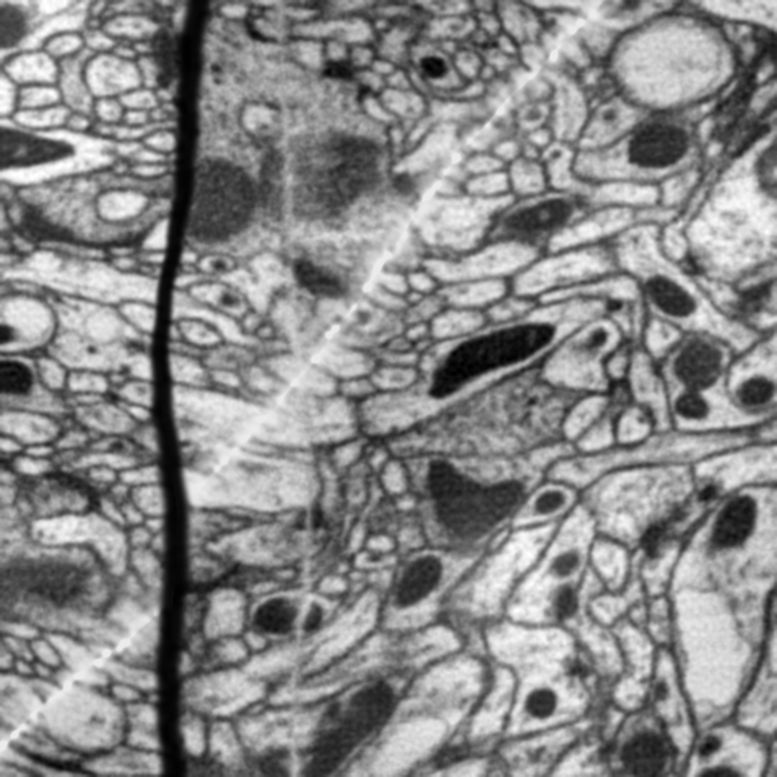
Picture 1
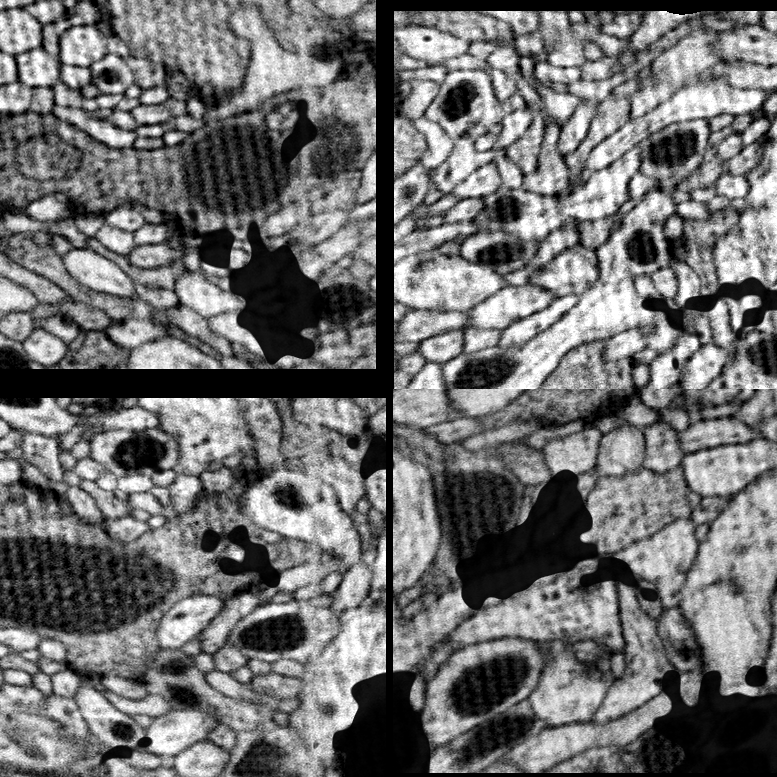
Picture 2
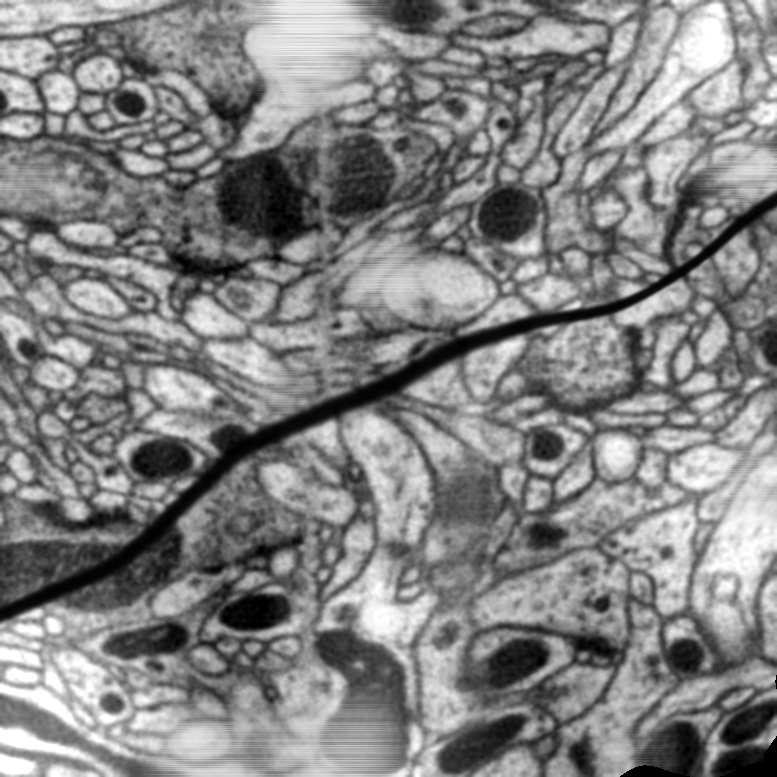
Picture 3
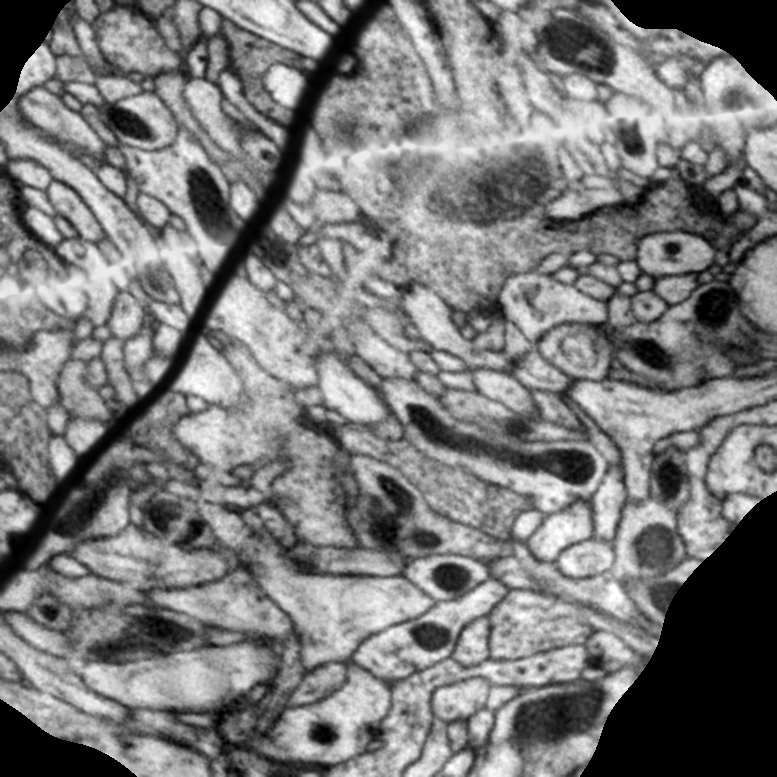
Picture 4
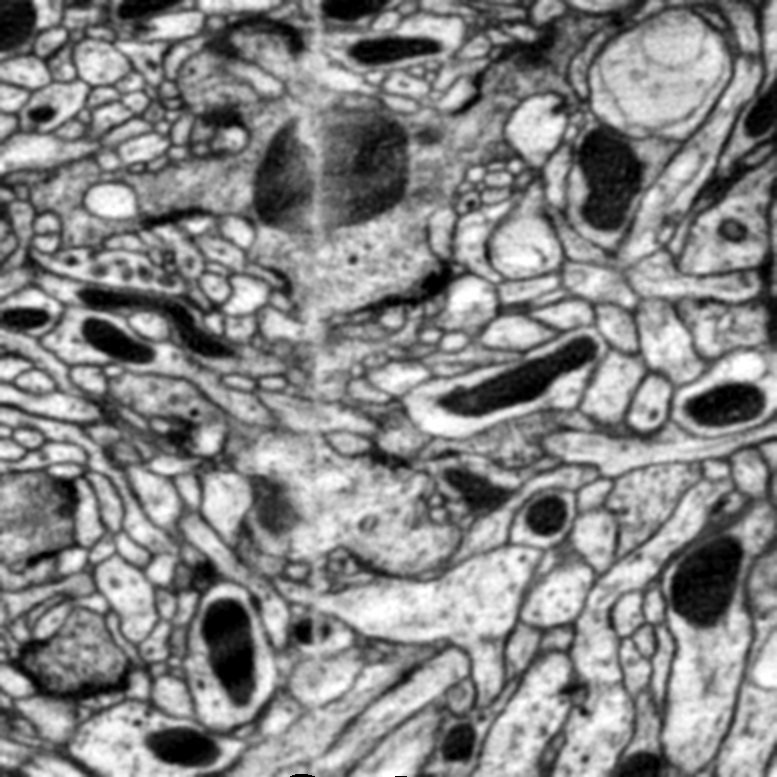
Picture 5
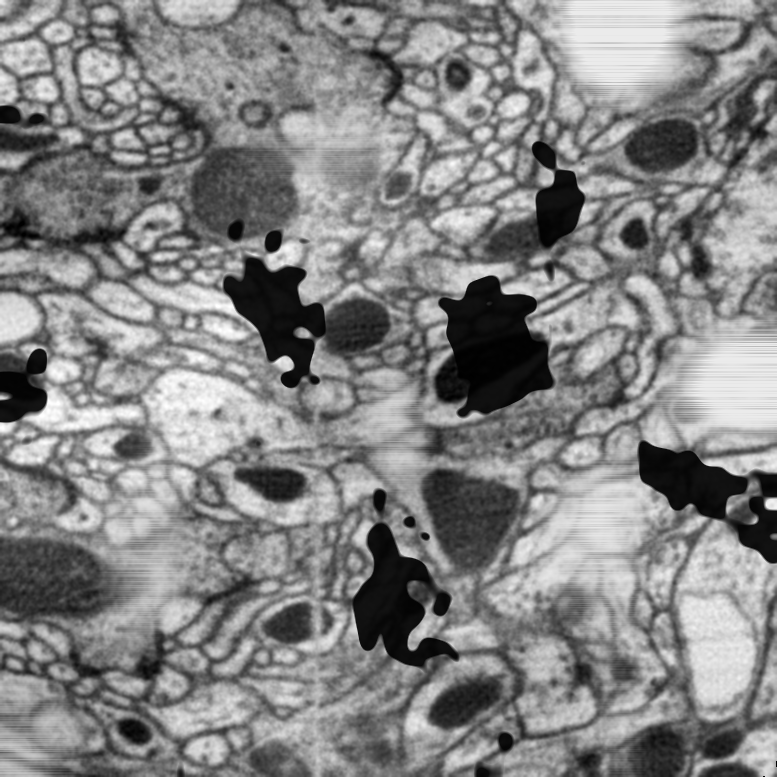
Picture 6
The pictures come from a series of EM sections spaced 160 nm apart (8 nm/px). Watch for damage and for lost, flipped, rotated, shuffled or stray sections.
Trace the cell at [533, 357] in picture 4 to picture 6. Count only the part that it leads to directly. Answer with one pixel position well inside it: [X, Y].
[430, 310]

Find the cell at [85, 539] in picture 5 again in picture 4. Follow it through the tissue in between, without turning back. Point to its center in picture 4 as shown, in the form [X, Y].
[100, 292]

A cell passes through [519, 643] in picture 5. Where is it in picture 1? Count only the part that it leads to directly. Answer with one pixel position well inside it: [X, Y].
[491, 719]

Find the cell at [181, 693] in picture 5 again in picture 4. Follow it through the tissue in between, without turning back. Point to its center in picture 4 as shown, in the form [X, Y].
[62, 459]

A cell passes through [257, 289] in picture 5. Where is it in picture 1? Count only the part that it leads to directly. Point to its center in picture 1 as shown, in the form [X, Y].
[94, 280]

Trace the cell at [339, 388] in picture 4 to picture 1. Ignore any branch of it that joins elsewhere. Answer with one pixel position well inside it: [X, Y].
[453, 370]

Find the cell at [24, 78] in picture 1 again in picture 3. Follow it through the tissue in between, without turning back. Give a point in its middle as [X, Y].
[29, 57]

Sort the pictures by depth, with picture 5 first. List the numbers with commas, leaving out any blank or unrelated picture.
5, 4, 1, 6, 2, 3

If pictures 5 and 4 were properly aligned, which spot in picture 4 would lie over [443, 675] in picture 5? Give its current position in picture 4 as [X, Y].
[264, 643]

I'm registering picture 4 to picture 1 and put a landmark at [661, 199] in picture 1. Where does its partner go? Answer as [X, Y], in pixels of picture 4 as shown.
[721, 396]

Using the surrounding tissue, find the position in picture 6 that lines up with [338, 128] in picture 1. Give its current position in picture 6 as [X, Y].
[366, 123]

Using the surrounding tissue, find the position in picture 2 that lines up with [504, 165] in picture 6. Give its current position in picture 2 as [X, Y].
[509, 175]

